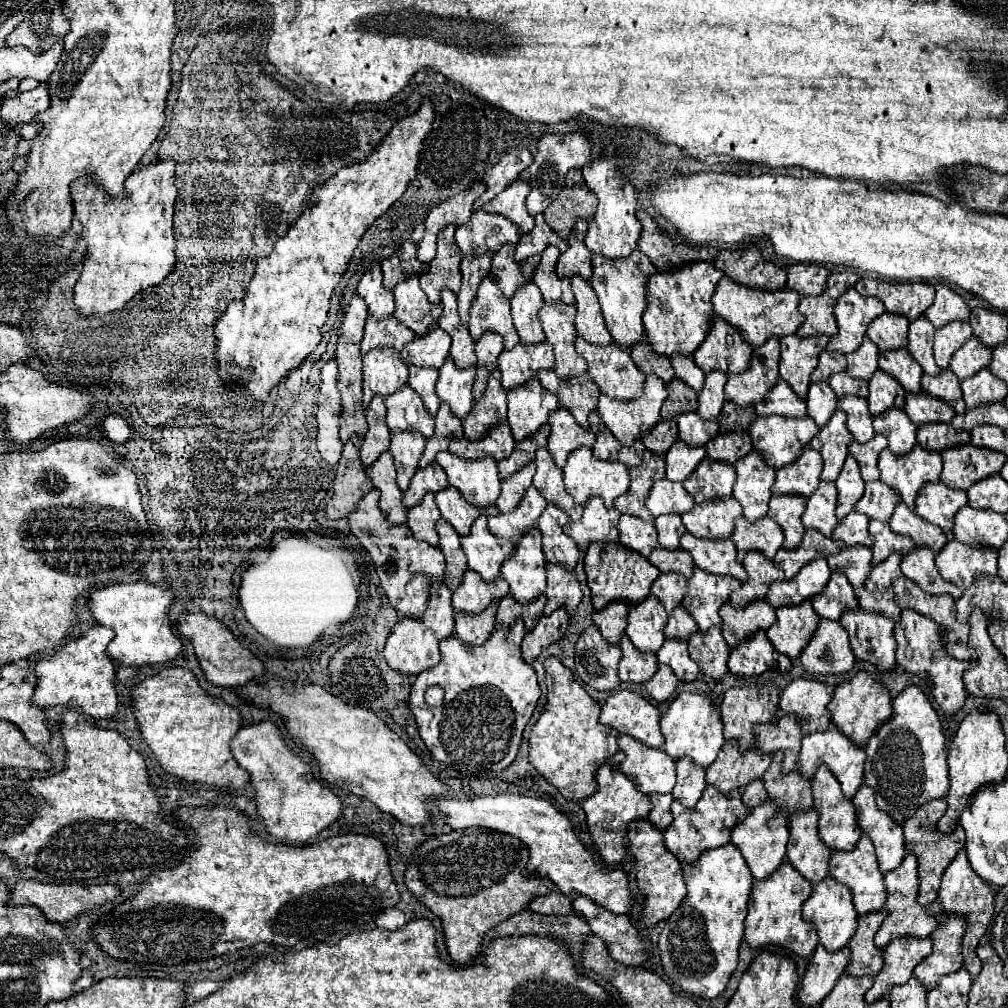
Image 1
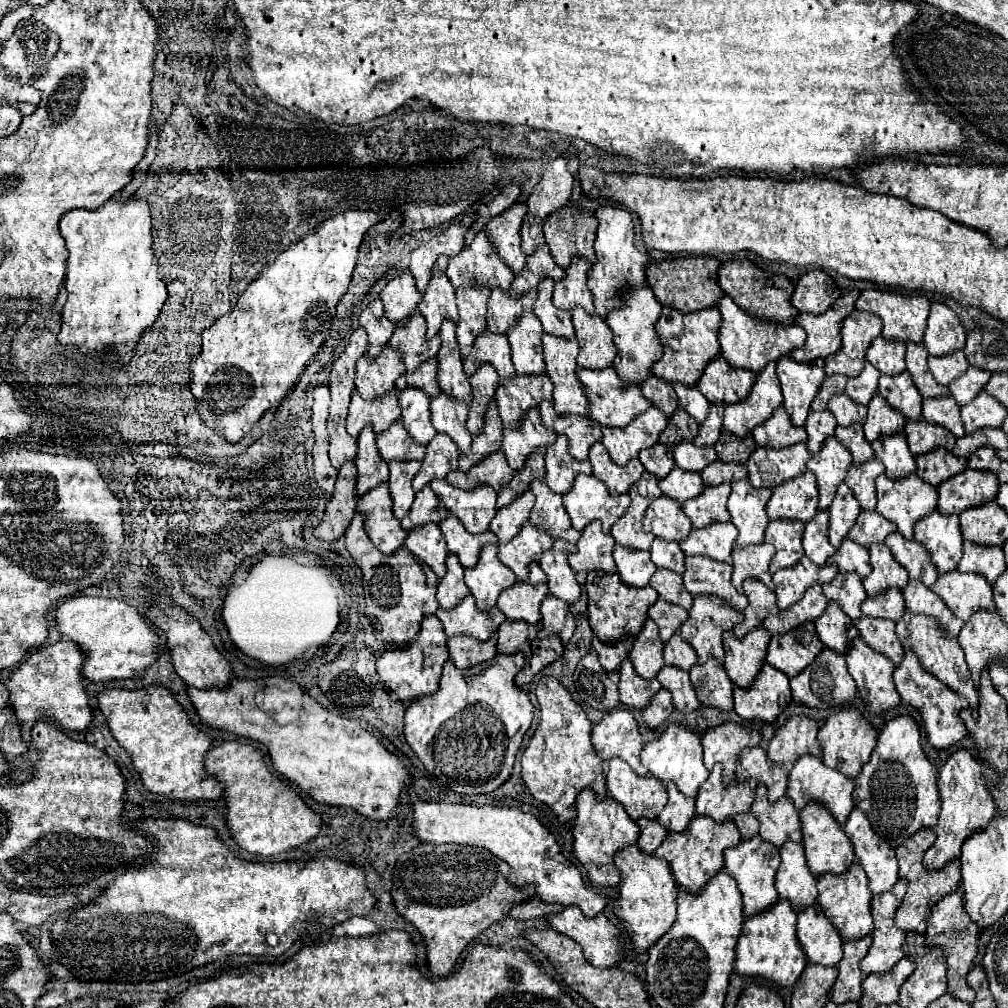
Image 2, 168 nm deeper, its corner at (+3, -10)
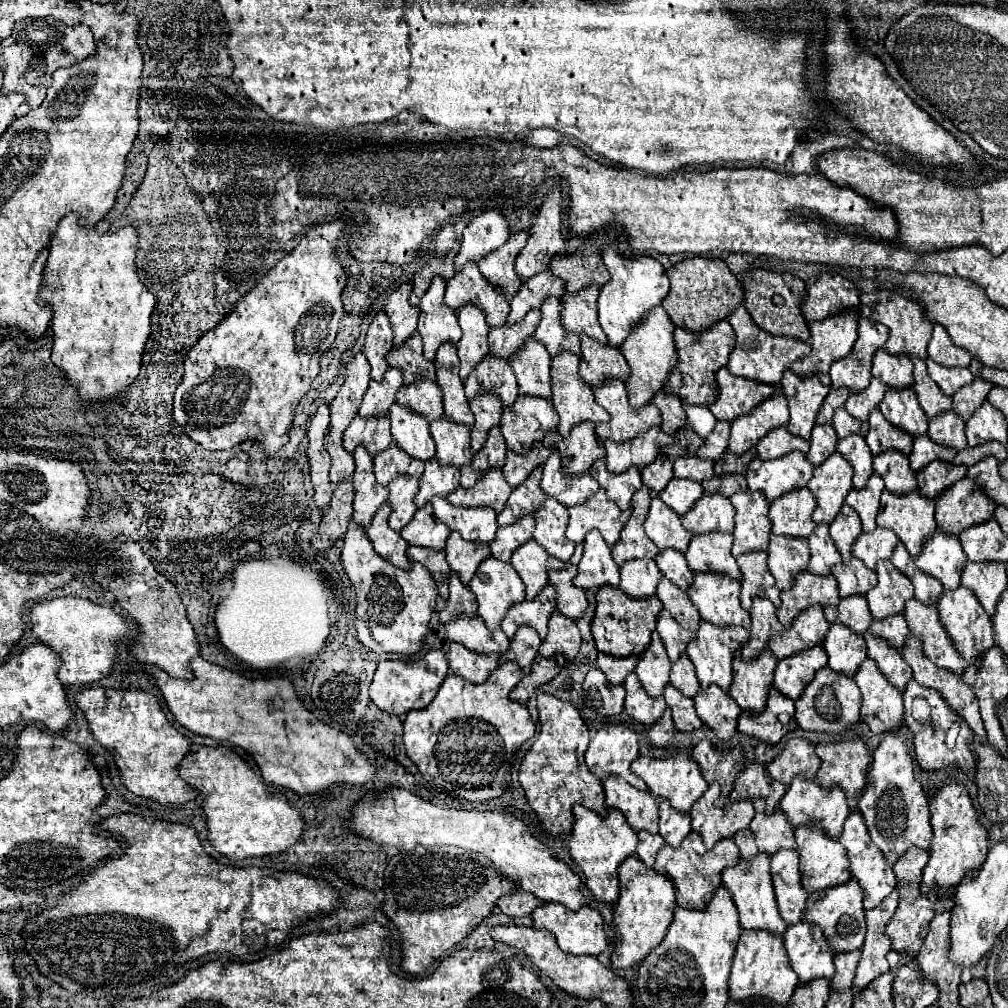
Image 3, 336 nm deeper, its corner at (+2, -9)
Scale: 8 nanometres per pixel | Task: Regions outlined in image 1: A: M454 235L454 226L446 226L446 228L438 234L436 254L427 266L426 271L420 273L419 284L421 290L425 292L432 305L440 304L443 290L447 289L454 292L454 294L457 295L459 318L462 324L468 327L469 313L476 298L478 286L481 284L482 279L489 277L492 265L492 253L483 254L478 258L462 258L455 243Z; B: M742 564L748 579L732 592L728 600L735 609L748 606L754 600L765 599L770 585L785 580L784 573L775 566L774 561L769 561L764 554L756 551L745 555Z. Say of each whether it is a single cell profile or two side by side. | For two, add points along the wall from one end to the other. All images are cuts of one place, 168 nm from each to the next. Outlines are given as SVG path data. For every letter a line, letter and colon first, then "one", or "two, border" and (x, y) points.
A: two, border (462, 258), (459, 262), (461, 282), (457, 295)
B: one

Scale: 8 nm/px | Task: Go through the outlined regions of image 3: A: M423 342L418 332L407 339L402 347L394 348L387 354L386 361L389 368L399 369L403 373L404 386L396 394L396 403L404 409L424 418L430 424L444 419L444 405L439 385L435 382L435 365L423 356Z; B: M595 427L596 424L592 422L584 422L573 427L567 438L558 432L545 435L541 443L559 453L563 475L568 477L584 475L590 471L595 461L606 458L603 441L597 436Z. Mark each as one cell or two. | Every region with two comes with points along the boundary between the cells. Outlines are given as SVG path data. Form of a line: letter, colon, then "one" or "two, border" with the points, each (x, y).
A: two, border (434, 382), (421, 378), (410, 385), (404, 386)
B: one

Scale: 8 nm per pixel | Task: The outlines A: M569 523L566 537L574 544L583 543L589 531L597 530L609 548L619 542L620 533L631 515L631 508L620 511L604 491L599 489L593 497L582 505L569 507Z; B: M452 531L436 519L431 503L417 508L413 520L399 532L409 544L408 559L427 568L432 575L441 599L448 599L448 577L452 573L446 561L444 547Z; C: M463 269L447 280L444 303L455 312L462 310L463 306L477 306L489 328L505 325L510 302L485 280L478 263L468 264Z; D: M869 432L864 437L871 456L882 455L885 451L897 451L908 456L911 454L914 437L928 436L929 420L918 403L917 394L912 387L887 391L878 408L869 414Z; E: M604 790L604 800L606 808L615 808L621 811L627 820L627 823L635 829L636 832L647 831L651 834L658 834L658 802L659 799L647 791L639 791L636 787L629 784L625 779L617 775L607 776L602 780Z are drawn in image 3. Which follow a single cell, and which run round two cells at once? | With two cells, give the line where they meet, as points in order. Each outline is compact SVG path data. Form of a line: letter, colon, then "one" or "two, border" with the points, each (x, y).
A: one
B: two, border (410, 546), (416, 545), (443, 550)
C: one
D: two, border (878, 407), (882, 416), (888, 422), (898, 426), (913, 437)
E: one

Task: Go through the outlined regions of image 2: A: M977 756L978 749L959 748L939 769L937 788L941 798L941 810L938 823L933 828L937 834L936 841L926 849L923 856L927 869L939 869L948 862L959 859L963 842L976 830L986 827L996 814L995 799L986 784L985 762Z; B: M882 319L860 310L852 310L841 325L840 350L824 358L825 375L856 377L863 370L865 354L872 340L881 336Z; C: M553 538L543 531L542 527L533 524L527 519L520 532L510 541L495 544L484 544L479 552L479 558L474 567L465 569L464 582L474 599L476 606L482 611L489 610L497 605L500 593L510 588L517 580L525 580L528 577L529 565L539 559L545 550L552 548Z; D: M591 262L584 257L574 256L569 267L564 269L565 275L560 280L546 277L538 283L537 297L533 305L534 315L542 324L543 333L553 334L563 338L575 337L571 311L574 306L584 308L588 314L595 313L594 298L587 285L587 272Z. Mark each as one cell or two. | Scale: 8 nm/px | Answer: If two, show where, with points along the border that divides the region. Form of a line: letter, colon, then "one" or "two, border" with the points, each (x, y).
A: one
B: one
C: two, border (496, 545), (497, 557), (517, 579)
D: two, border (555, 281), (552, 284), (551, 300), (556, 306), (570, 311)

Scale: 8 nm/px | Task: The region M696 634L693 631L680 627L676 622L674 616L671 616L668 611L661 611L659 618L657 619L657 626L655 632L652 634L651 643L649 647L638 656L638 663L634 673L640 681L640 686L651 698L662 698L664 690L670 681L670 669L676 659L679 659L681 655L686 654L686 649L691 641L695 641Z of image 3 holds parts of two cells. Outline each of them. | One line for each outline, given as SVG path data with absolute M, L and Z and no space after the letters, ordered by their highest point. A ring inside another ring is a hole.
M666 610L661 611L657 619L656 630L659 638L663 640L671 664L675 663L681 655L686 654L688 644L695 641L696 638L693 631L680 627L674 616L671 616Z
M657 630L652 634L649 647L638 656L638 663L634 673L640 681L640 686L651 698L662 698L664 690L670 681L671 661L668 658L663 640L659 638Z

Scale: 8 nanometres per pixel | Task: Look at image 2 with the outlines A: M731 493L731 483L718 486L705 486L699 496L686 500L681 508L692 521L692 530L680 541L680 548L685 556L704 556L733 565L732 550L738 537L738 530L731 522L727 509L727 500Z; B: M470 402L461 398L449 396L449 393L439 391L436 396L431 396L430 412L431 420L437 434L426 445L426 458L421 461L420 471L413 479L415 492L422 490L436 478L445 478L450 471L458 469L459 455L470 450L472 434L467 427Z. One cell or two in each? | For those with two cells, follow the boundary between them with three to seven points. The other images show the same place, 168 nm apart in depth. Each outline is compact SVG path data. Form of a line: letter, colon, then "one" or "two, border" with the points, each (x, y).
A: two, border (730, 521), (716, 521), (705, 526), (693, 528)
B: two, border (437, 433), (439, 431), (444, 432), (460, 452)

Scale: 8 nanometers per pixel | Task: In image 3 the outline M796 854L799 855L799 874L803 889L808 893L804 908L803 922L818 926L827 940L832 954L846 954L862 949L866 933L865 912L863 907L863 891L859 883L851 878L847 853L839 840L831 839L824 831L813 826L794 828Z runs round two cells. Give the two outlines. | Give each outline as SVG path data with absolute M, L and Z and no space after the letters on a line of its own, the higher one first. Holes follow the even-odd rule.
M813 826L794 828L796 854L799 855L799 874L803 889L808 894L814 894L830 887L837 887L851 880L847 853L839 840L831 839L824 831Z
M851 879L841 886L808 894L802 921L820 928L832 954L846 954L862 949L866 933L865 912L863 891L859 883Z

